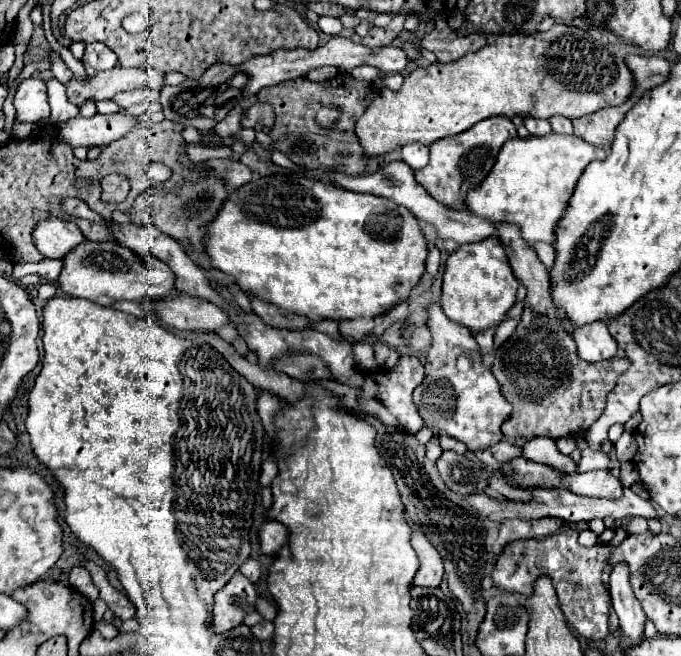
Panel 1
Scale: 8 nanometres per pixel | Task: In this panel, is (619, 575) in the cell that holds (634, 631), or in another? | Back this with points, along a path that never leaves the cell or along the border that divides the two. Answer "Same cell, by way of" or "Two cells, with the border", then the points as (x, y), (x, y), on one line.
Same cell, by way of (629, 617)

